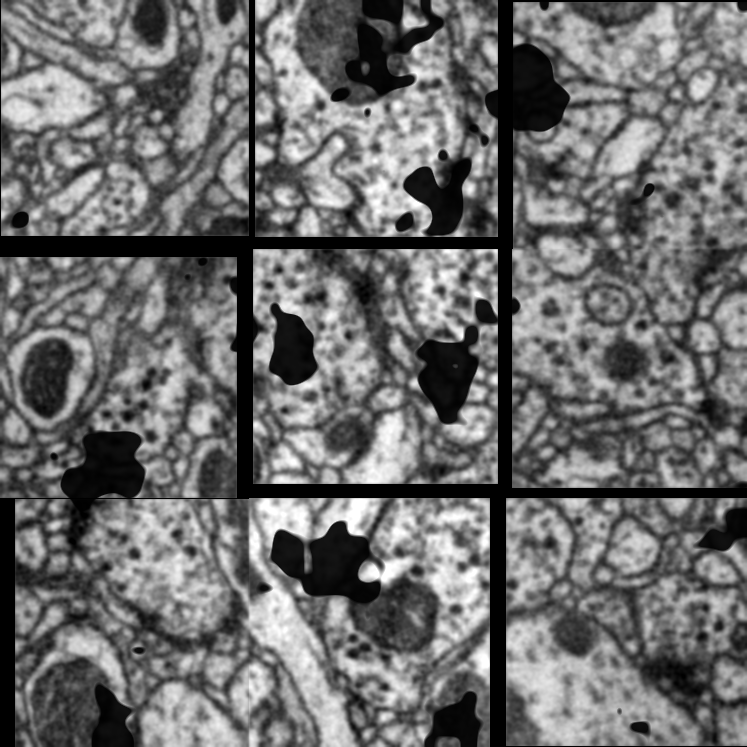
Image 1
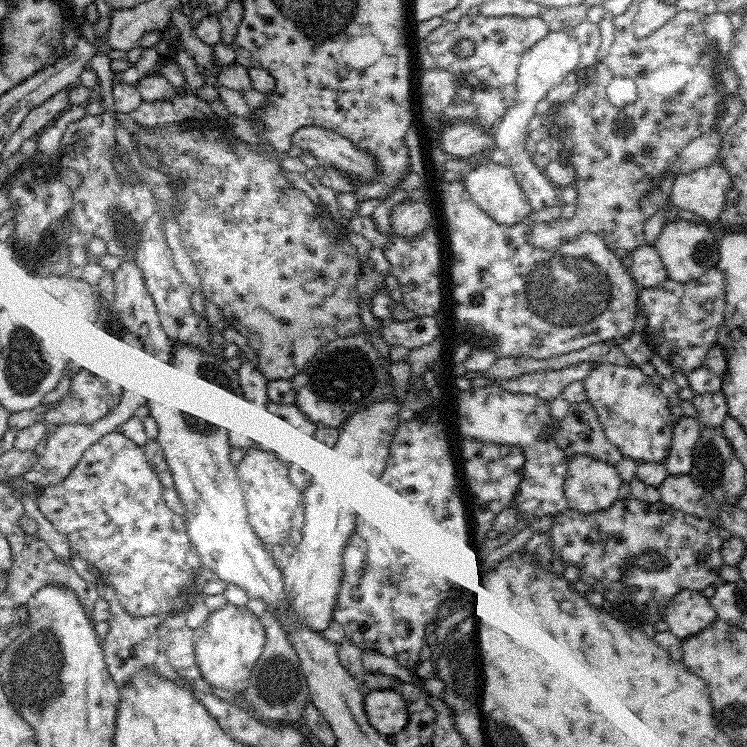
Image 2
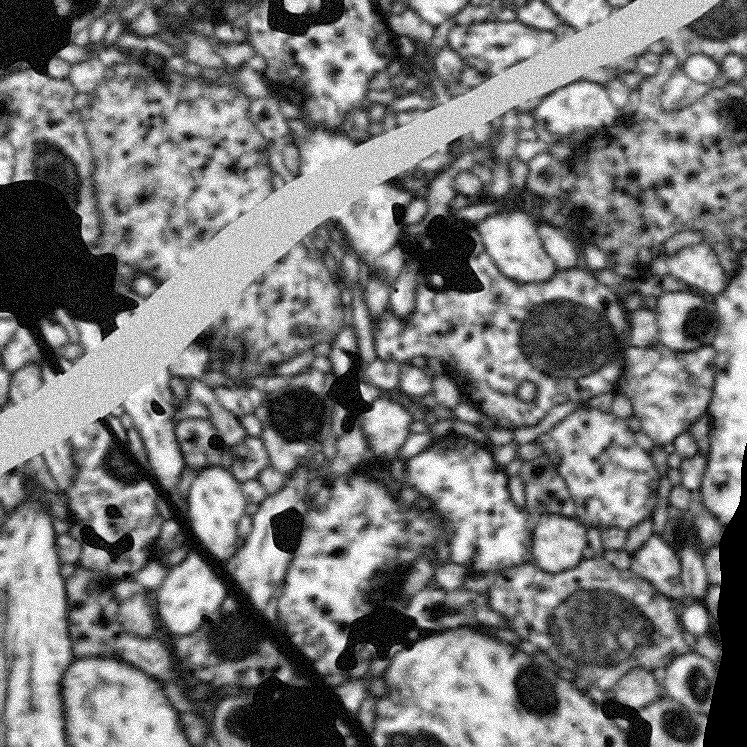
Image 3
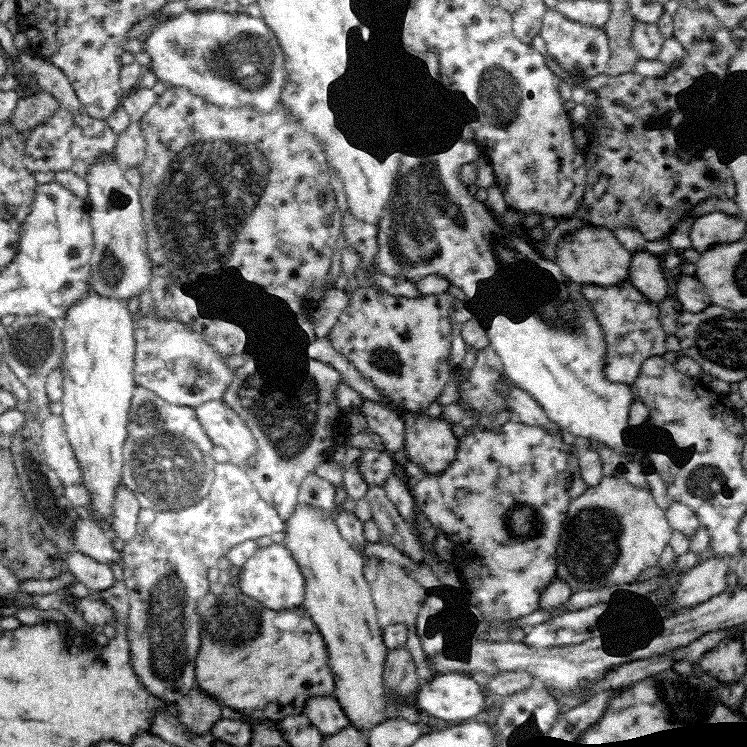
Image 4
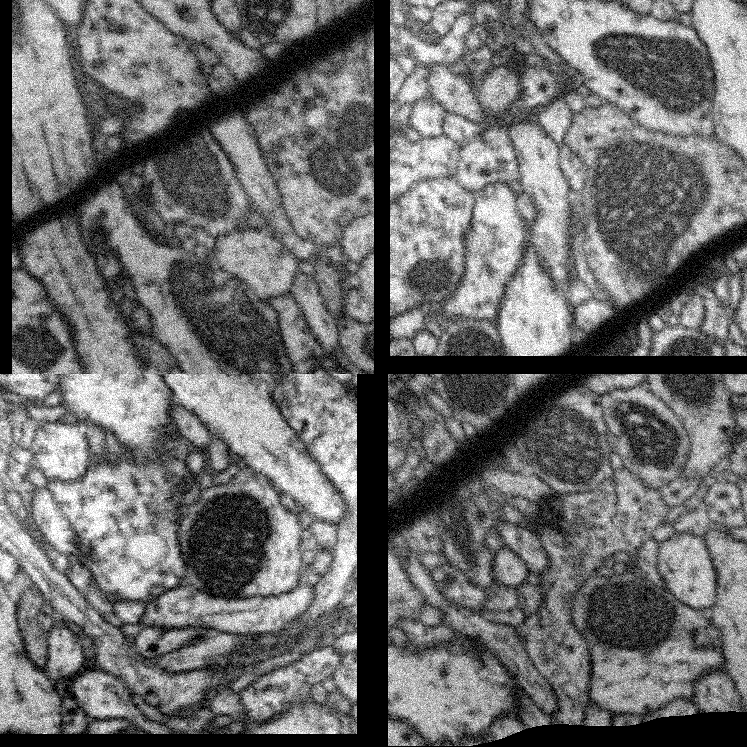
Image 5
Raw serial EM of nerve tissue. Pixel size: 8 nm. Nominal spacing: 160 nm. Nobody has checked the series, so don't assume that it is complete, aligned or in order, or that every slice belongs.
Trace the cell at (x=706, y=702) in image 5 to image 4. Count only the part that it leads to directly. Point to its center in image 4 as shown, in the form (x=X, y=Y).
(x=326, y=715)

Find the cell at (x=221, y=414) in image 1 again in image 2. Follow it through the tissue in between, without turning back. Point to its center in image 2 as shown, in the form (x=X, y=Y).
(x=126, y=217)

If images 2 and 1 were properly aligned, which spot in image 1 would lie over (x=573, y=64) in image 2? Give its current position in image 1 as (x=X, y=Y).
(x=647, y=149)

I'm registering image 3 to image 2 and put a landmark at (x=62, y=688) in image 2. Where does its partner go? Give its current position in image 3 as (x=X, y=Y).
(x=7, y=629)

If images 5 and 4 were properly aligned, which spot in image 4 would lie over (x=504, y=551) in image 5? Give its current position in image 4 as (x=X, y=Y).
(x=107, y=569)

